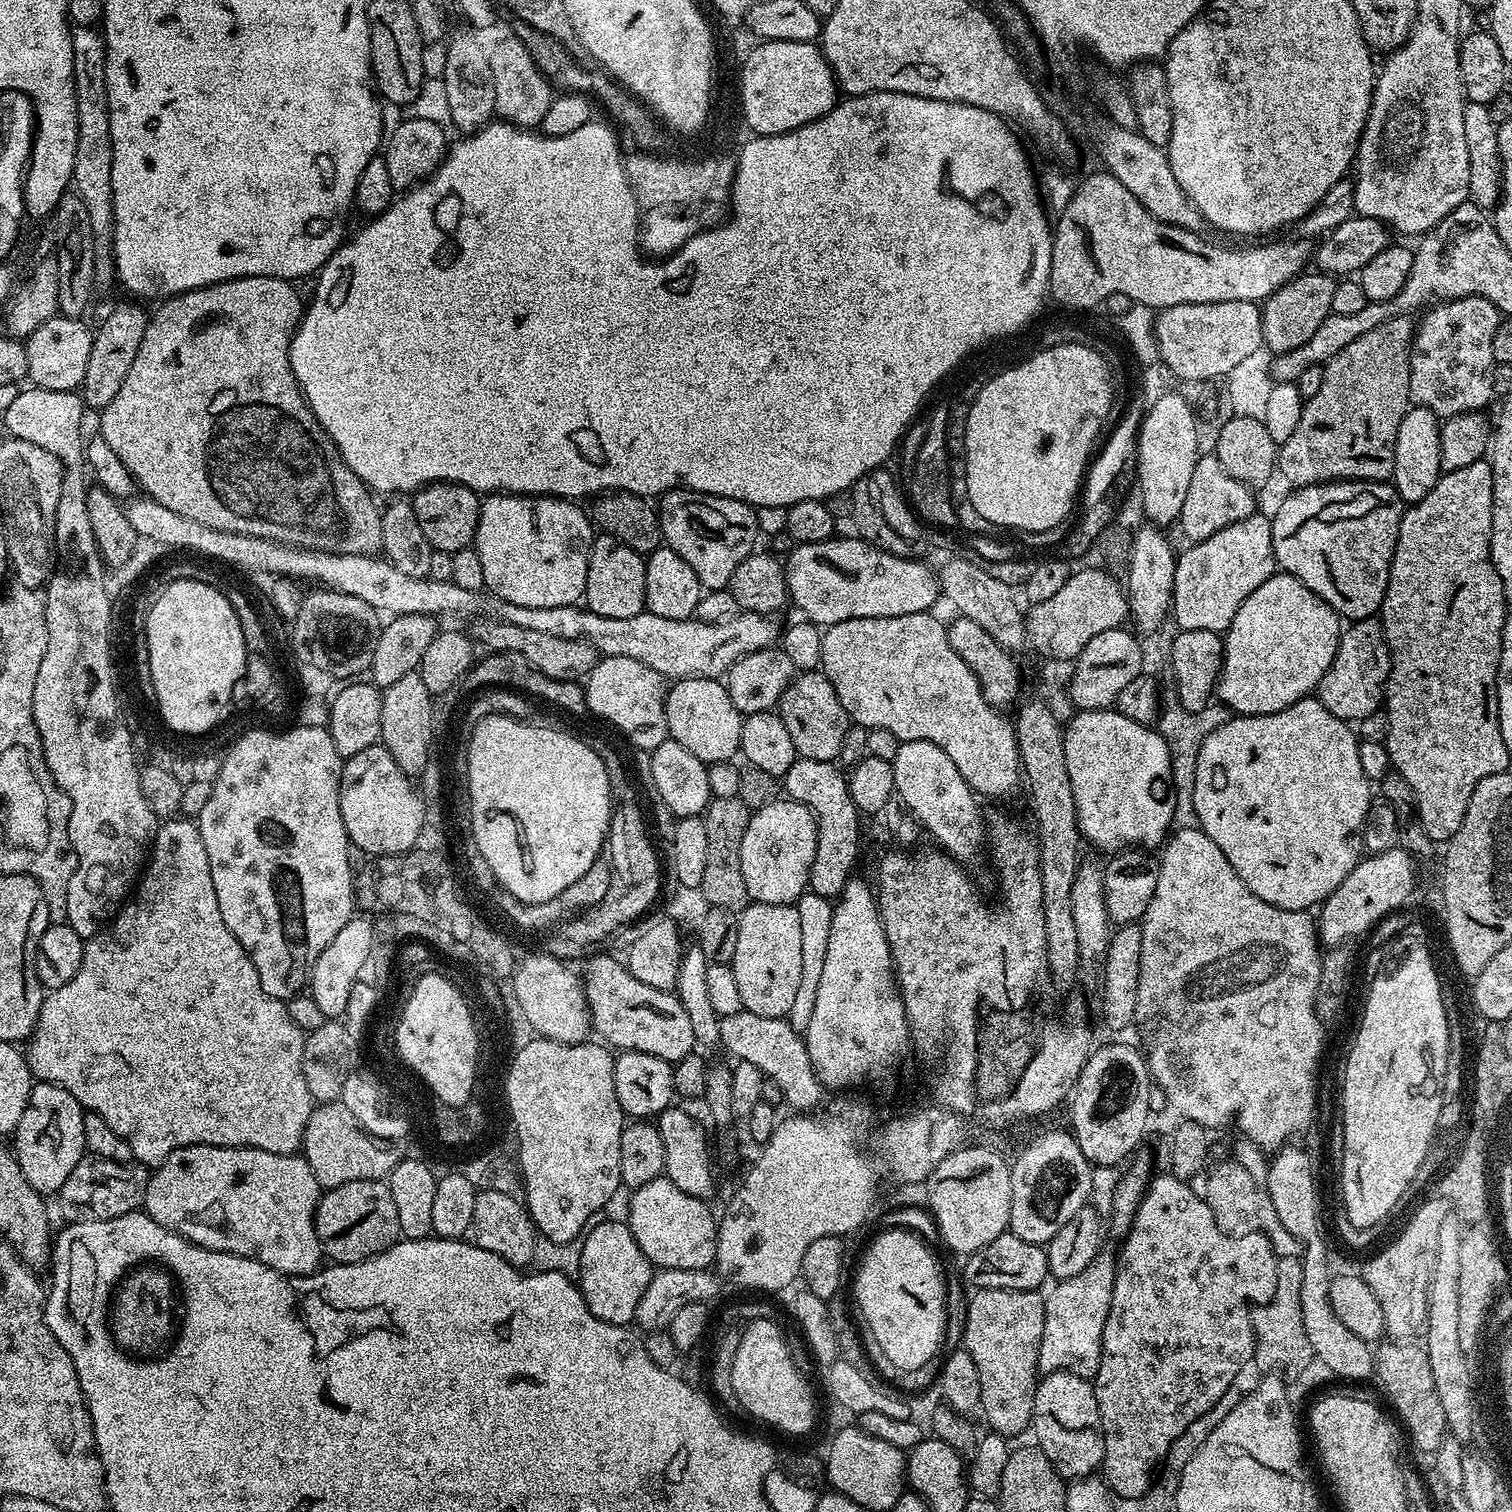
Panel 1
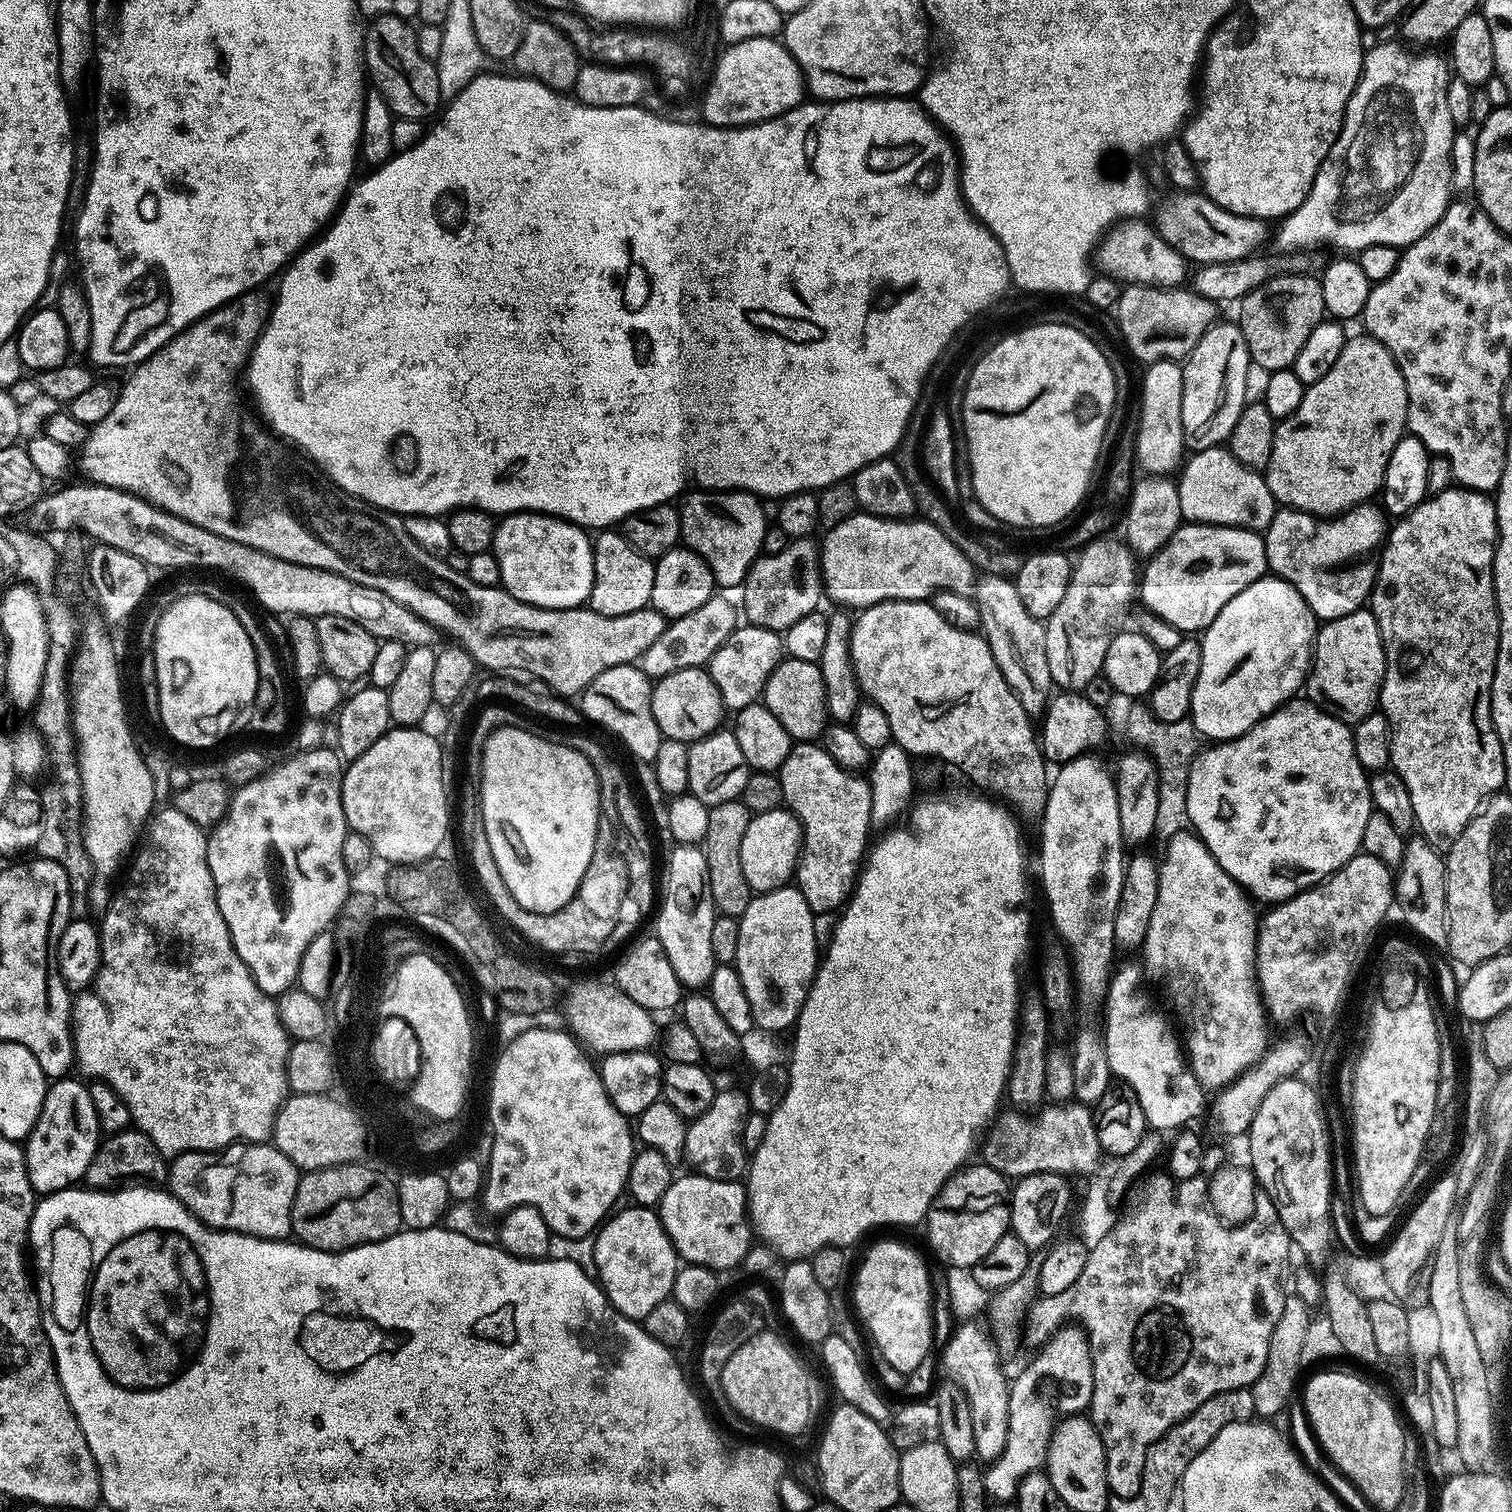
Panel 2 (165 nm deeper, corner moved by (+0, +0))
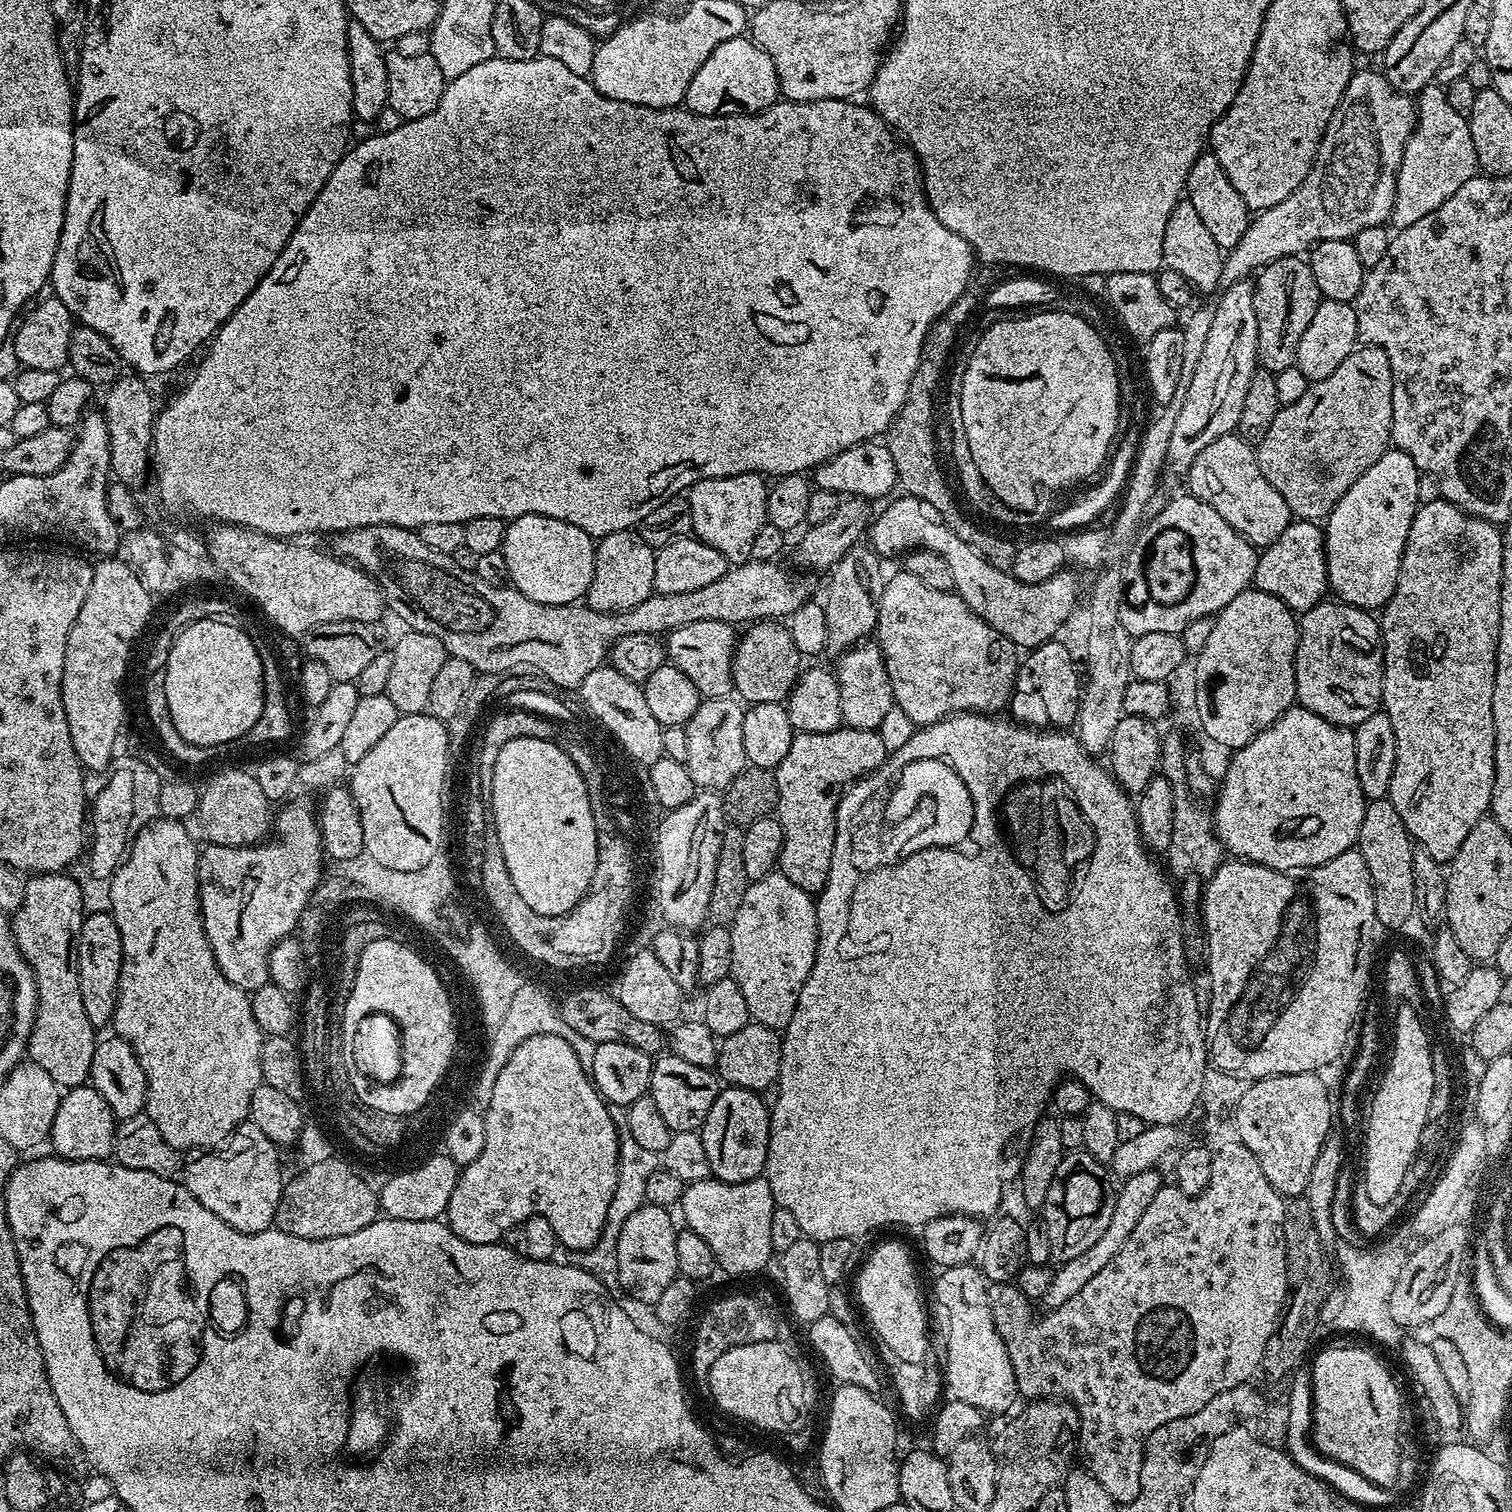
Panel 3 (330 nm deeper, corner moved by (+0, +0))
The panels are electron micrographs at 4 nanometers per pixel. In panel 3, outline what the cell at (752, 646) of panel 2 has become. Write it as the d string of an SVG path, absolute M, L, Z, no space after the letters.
M693 622L691 626L682 626L678 630L667 633L667 659L675 668L682 670L682 674L686 674L686 678L690 678L690 682L694 682L701 697L726 696L733 691L732 659L736 653L737 639L737 629L726 622Z

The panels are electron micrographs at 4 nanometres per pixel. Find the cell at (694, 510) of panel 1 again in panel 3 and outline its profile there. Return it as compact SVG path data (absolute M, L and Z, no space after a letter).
M759 472L734 474L730 478L700 480L688 489L692 532L696 539L714 546L718 554L727 558L729 565L745 564L752 559L754 538L768 519L766 498L770 484Z

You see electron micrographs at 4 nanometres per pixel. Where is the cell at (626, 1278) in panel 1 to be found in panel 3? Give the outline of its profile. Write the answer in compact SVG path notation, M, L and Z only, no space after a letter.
M645 1202L635 1210L618 1237L618 1278L620 1287L633 1300L644 1304L655 1305L662 1295L662 1290L670 1286L676 1277L678 1266L678 1250L676 1249L677 1225L672 1225L673 1213L667 1208L659 1208Z

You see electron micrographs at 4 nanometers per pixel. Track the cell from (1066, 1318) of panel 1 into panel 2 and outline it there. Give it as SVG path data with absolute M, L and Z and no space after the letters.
M1061 1326L1037 1352L1040 1353L1014 1376L1008 1390L1010 1430L1006 1430L1006 1450L983 1469L984 1485L996 1502L1015 1501L1019 1484L1031 1472L1045 1467L1057 1421L1083 1413L1092 1402L1092 1351L1083 1328Z

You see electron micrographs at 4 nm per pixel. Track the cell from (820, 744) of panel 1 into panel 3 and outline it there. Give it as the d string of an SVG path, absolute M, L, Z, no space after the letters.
M771 620L753 623L745 632L748 633L745 636L743 633L736 641L736 653L732 659L735 695L745 705L787 701L802 671L802 657L798 646L794 646L794 638L790 638L783 623Z

